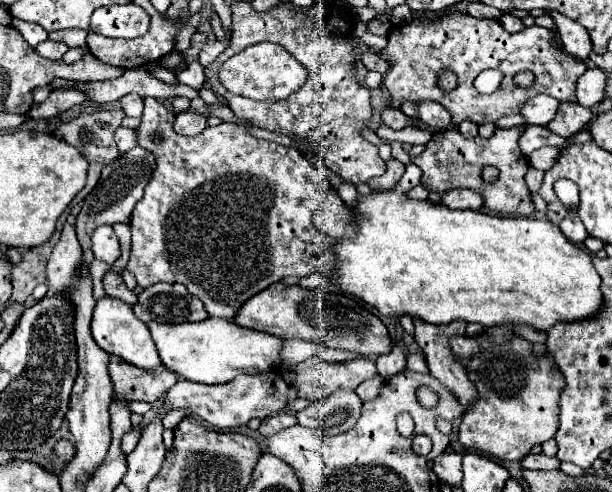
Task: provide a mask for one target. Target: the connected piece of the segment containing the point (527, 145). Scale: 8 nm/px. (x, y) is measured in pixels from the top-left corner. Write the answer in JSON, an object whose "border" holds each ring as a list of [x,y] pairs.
{"border":[[[526,126],[524,134],[520,136],[520,150],[524,152],[524,156],[532,154],[534,150],[542,148],[542,146],[556,146],[556,148],[564,148],[566,140],[552,134],[548,128],[536,128],[536,126]]]}

